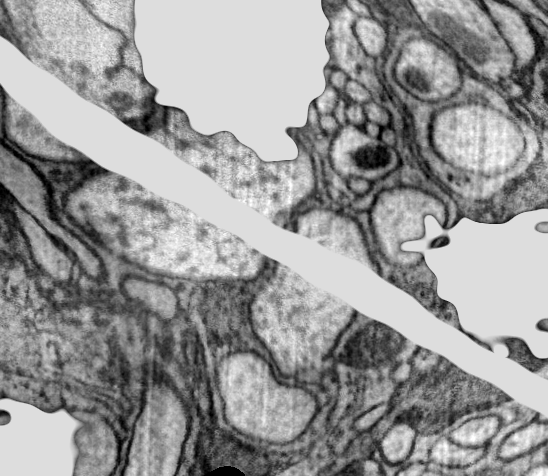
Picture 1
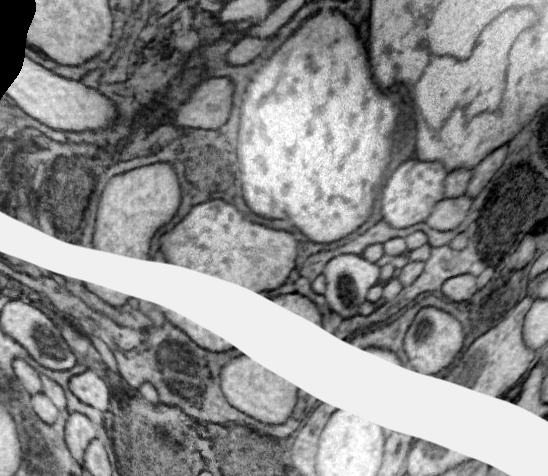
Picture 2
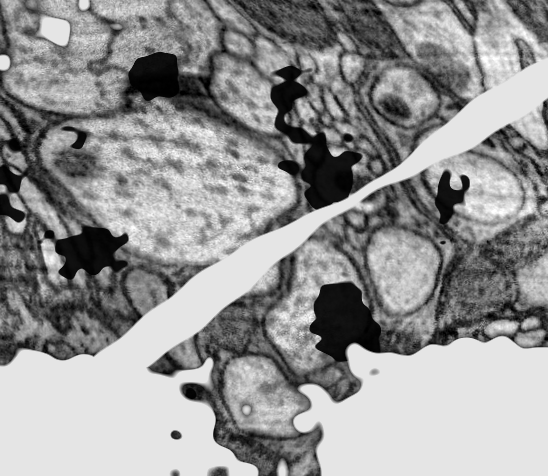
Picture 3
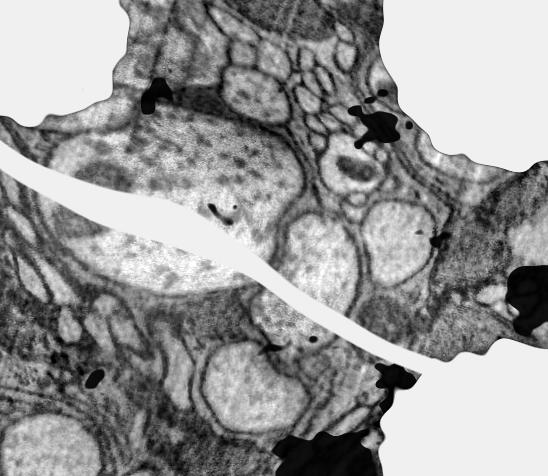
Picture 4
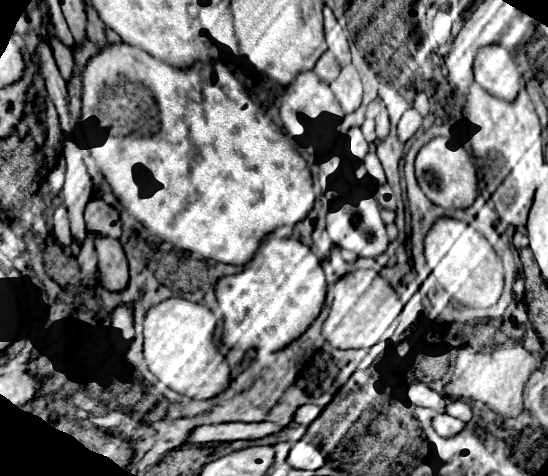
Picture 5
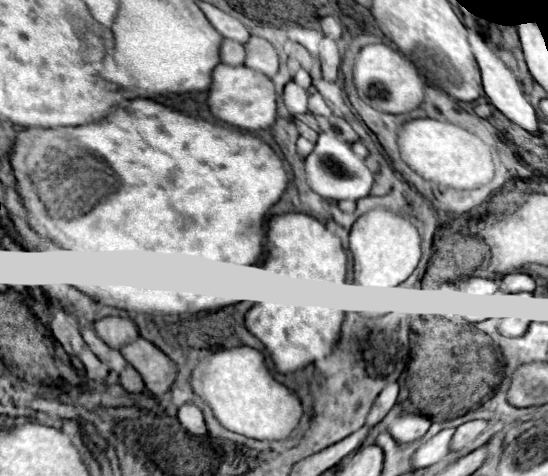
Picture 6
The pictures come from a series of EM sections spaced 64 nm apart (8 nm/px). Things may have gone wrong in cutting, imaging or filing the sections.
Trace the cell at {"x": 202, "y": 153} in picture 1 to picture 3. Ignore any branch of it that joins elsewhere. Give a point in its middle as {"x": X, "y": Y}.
{"x": 172, "y": 185}

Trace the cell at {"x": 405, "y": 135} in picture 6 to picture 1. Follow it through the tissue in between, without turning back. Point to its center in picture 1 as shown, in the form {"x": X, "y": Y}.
{"x": 473, "y": 136}

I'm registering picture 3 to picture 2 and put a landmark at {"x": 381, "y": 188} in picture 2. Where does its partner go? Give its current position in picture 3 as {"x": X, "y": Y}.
{"x": 242, "y": 125}

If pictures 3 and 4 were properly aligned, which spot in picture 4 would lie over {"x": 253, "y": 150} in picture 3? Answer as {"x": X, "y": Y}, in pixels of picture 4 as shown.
{"x": 264, "y": 136}

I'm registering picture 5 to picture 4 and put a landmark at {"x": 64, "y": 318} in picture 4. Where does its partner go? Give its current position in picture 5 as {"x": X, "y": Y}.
{"x": 65, "y": 194}

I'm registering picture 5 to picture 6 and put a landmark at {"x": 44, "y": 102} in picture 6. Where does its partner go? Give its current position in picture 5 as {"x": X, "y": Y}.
{"x": 136, "y": 16}

